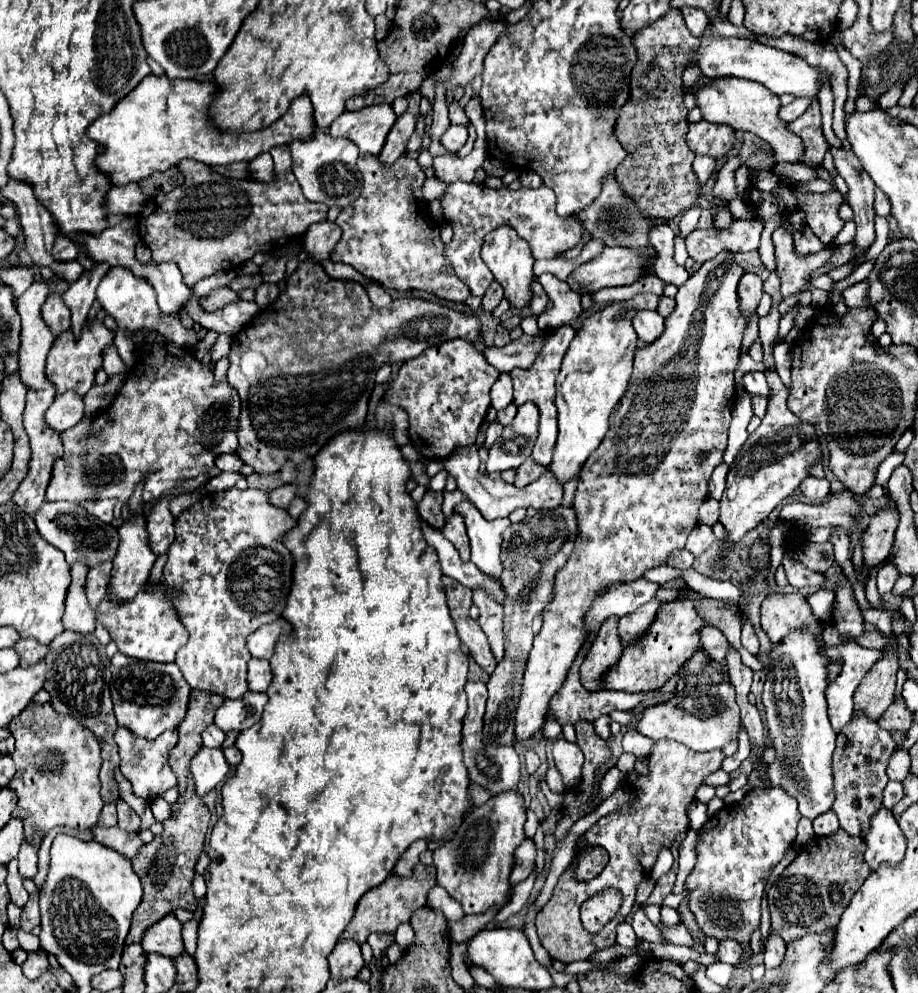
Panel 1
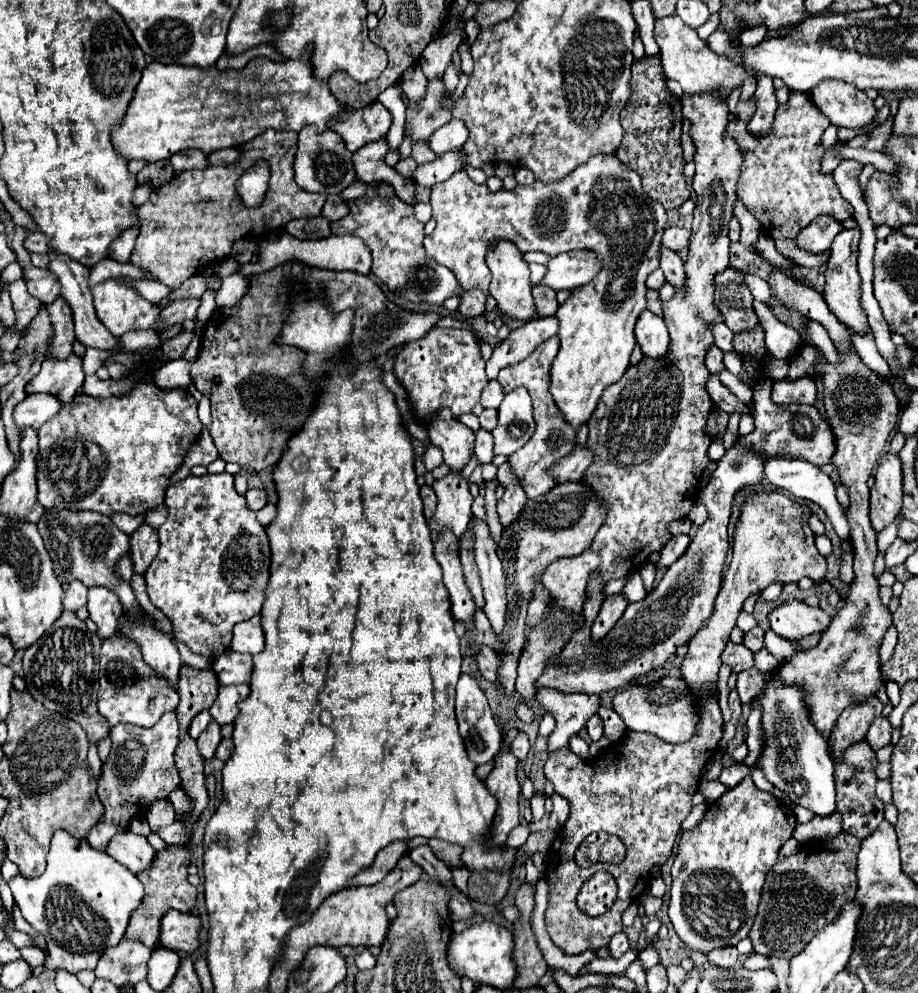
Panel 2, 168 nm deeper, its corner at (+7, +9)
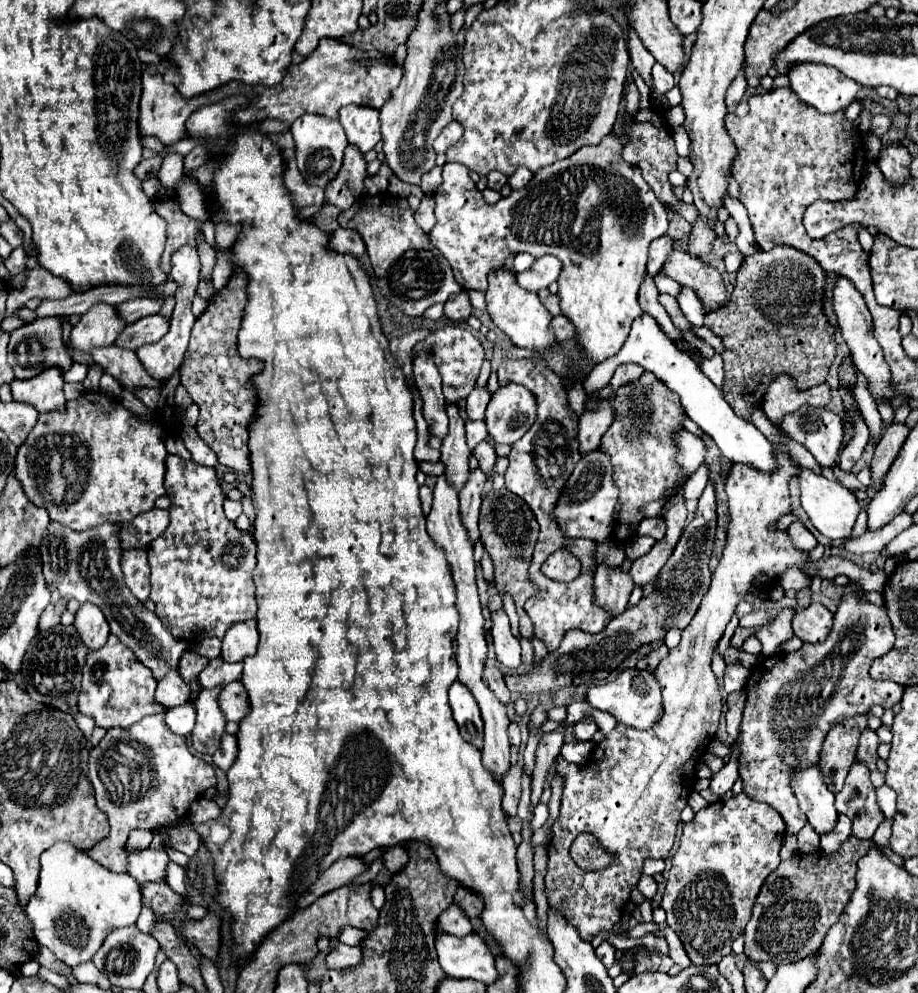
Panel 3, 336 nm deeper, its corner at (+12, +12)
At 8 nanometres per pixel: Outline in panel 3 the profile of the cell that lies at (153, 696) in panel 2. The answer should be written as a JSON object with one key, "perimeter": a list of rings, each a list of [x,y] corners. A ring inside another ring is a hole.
{"perimeter":[[[109,634],[109,640],[101,650],[87,654],[87,662],[81,672],[81,692],[77,708],[81,714],[91,716],[101,728],[127,728],[145,716],[165,712],[165,708],[153,698],[155,688],[157,682],[151,676],[149,668],[135,660],[135,654],[125,644],[121,644],[117,636]]]}

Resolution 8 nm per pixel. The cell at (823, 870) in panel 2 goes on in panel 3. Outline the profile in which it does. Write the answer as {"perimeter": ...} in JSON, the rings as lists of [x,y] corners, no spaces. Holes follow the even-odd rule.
{"perimeter":[[[851,836],[835,854],[797,854],[781,862],[755,900],[753,916],[745,926],[745,954],[755,962],[773,962],[777,966],[815,954],[827,930],[845,910],[855,890],[857,862],[869,852],[871,844],[871,840]]]}

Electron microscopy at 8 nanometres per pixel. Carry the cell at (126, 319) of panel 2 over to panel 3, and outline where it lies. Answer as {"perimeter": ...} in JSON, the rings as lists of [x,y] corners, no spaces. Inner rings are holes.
{"perimeter":[[[95,304],[73,326],[67,348],[91,354],[93,348],[111,346],[125,326],[127,324],[119,318],[119,314],[117,314],[117,310],[113,306]]]}

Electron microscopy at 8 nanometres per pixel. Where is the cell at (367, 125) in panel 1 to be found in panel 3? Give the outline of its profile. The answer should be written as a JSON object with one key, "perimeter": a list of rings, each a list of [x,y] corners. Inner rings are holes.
{"perimeter":[[[345,106],[341,108],[339,120],[345,128],[349,144],[357,146],[363,154],[373,150],[375,144],[381,140],[379,130],[379,110],[363,108],[363,106]]]}

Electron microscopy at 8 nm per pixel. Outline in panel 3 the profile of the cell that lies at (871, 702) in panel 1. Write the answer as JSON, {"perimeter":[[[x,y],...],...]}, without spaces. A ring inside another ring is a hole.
{"perimeter":[[[853,716],[839,722],[827,734],[819,756],[819,770],[827,788],[837,794],[843,788],[847,772],[855,762],[859,734],[867,728],[867,716]]]}

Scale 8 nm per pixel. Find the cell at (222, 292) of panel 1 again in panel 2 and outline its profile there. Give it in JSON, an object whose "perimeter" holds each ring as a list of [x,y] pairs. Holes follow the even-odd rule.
{"perimeter":[[[200,297],[176,299],[176,301],[172,301],[170,305],[164,307],[164,311],[162,311],[162,319],[164,319],[168,325],[182,323],[184,319],[194,319],[198,307],[200,307]]]}

